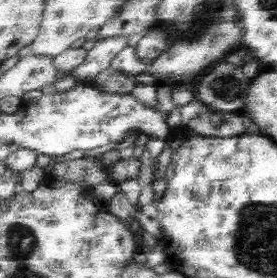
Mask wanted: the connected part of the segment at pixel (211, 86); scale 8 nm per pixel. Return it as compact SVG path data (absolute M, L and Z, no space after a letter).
M221 62L199 78L197 100L215 111L241 113L251 81L241 66Z

